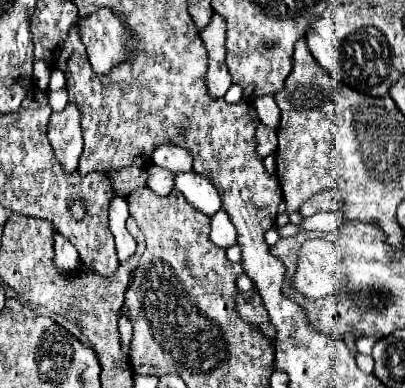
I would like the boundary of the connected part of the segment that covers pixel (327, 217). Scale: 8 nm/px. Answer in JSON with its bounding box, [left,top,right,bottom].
[294,210,344,232]

